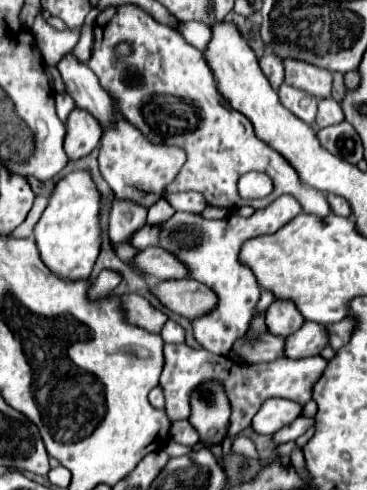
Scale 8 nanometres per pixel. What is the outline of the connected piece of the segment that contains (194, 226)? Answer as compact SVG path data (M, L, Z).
M286 194L274 200L268 208L254 212L250 218L232 214L222 220L206 220L200 214L176 212L170 220L160 224L162 236L158 246L172 252L178 260L182 260L188 266L190 276L194 280L206 284L218 294L218 306L204 318L192 322L194 336L202 344L202 348L226 356L236 344L236 340L248 332L250 320L254 316L254 308L260 298L260 286L256 284L256 276L252 274L252 270L248 270L248 266L240 262L240 246L250 238L280 230L300 212L302 206L296 202L296 198Z

